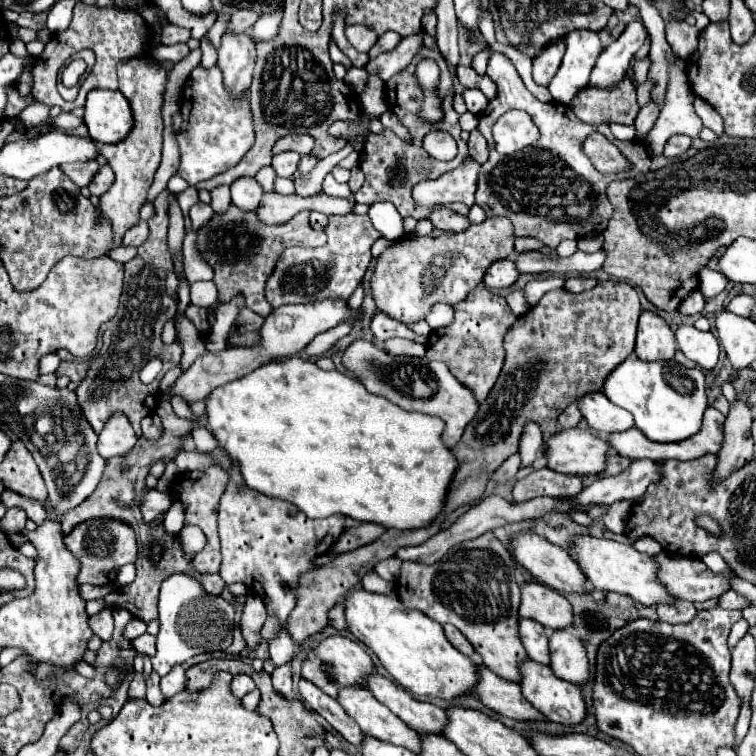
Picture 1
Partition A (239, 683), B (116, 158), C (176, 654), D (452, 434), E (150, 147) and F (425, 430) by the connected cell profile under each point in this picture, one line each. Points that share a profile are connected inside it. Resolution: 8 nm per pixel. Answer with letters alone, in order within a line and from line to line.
A
B E
C
D
F

